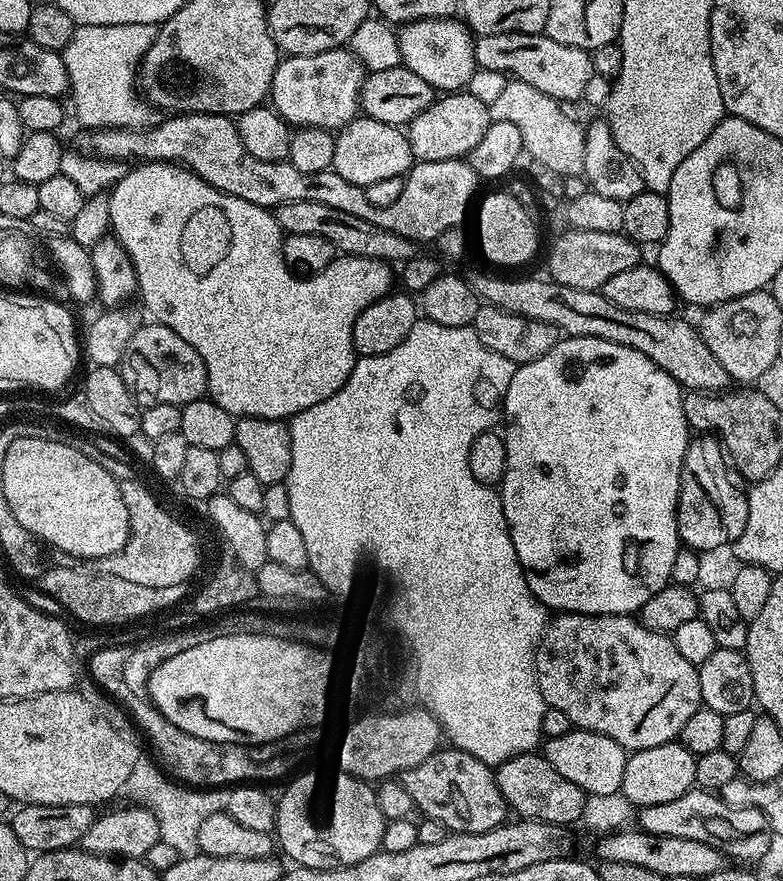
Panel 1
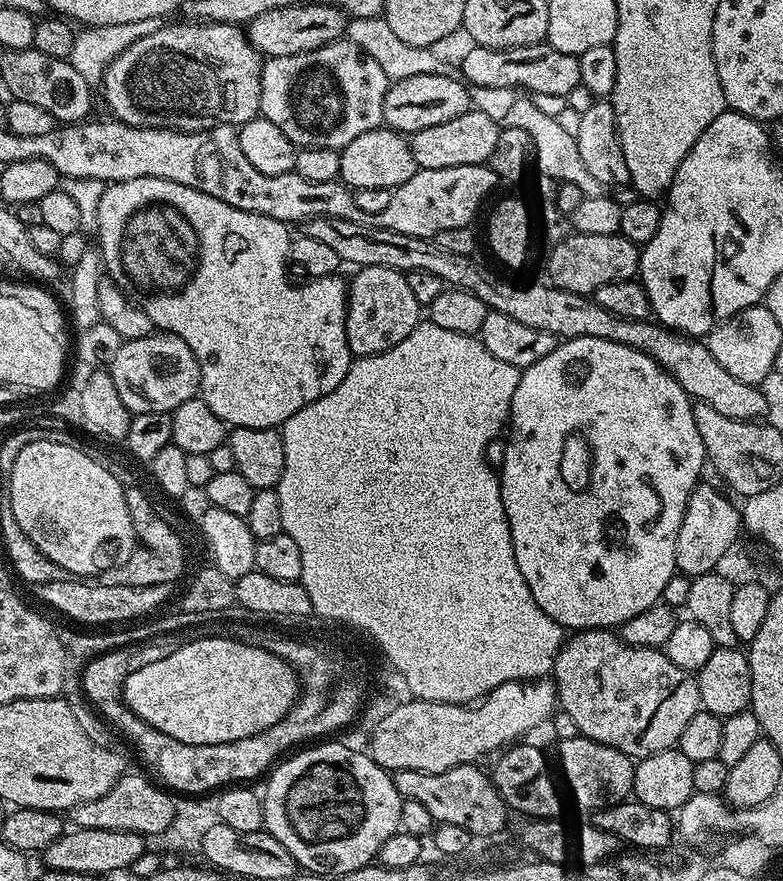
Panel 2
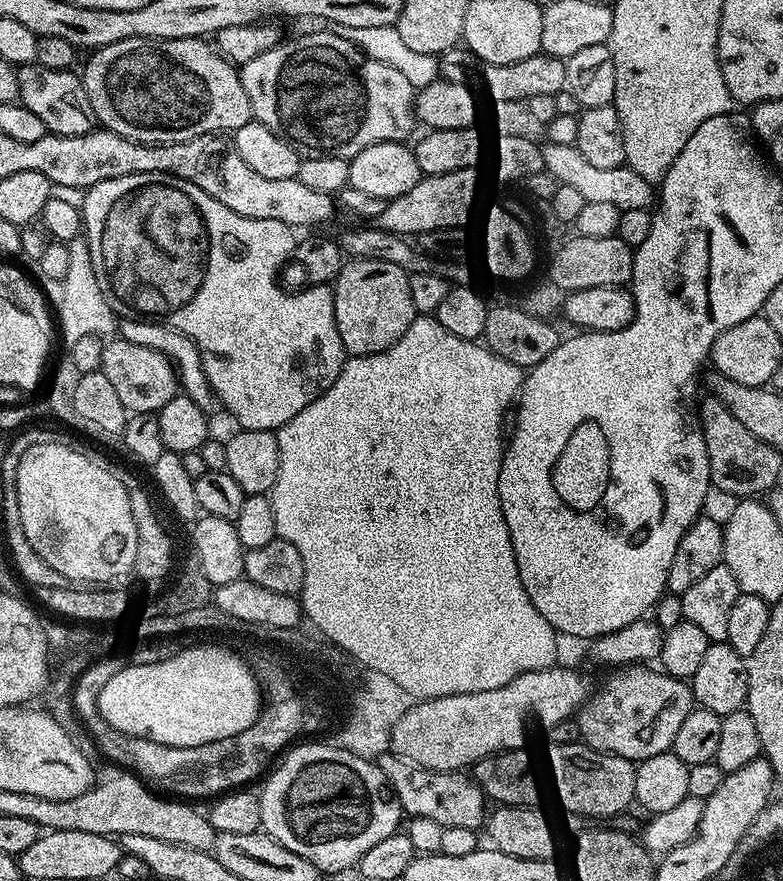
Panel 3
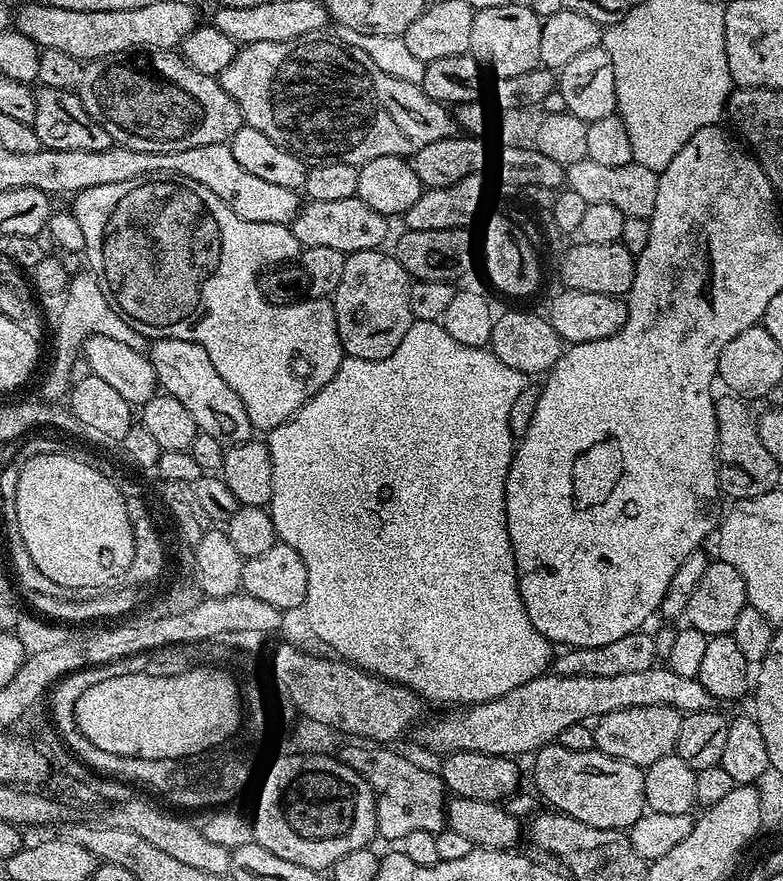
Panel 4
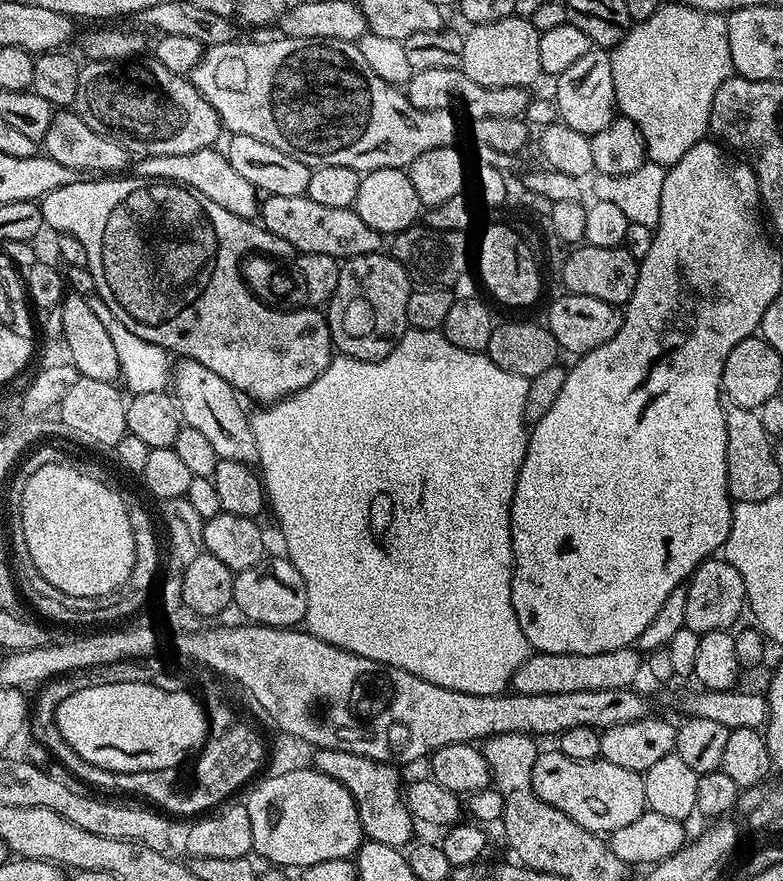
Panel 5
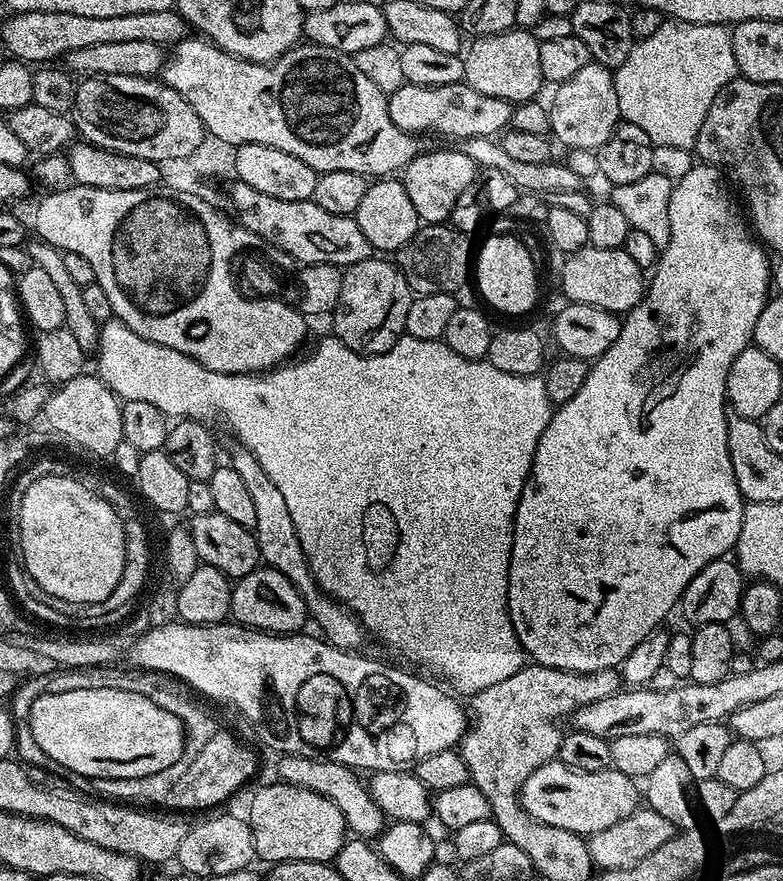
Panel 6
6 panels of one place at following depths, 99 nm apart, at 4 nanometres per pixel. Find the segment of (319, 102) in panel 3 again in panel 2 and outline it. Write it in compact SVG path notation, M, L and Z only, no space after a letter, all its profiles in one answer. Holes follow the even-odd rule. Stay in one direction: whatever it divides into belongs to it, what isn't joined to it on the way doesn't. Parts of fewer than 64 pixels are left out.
M341 38L318 50L264 60L260 115L265 116L297 149L342 150L358 134L384 124L384 99L390 79L351 38Z

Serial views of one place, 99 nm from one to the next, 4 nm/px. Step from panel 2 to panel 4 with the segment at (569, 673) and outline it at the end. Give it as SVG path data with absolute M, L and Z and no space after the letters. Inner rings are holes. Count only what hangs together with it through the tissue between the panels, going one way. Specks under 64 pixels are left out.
M634 706L626 710L614 710L595 721L595 749L607 756L637 764L640 768L658 762L658 758L673 755L678 742L678 726L681 713L670 706Z

